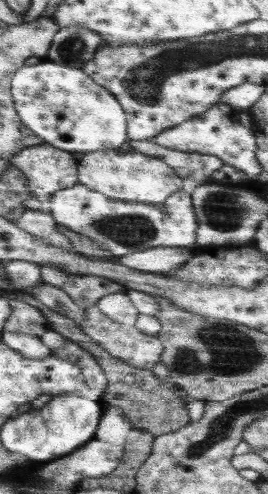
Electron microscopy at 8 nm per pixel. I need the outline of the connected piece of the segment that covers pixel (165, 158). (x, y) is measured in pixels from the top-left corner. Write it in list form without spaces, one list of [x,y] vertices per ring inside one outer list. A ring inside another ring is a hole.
[[[131,140],[127,144],[135,147],[135,151],[141,154],[157,157],[166,165],[173,167],[175,174],[181,179],[190,178],[197,181],[201,186],[211,181],[211,175],[224,166],[218,157],[197,153],[186,153],[171,150],[169,147],[161,147],[151,140]]]

